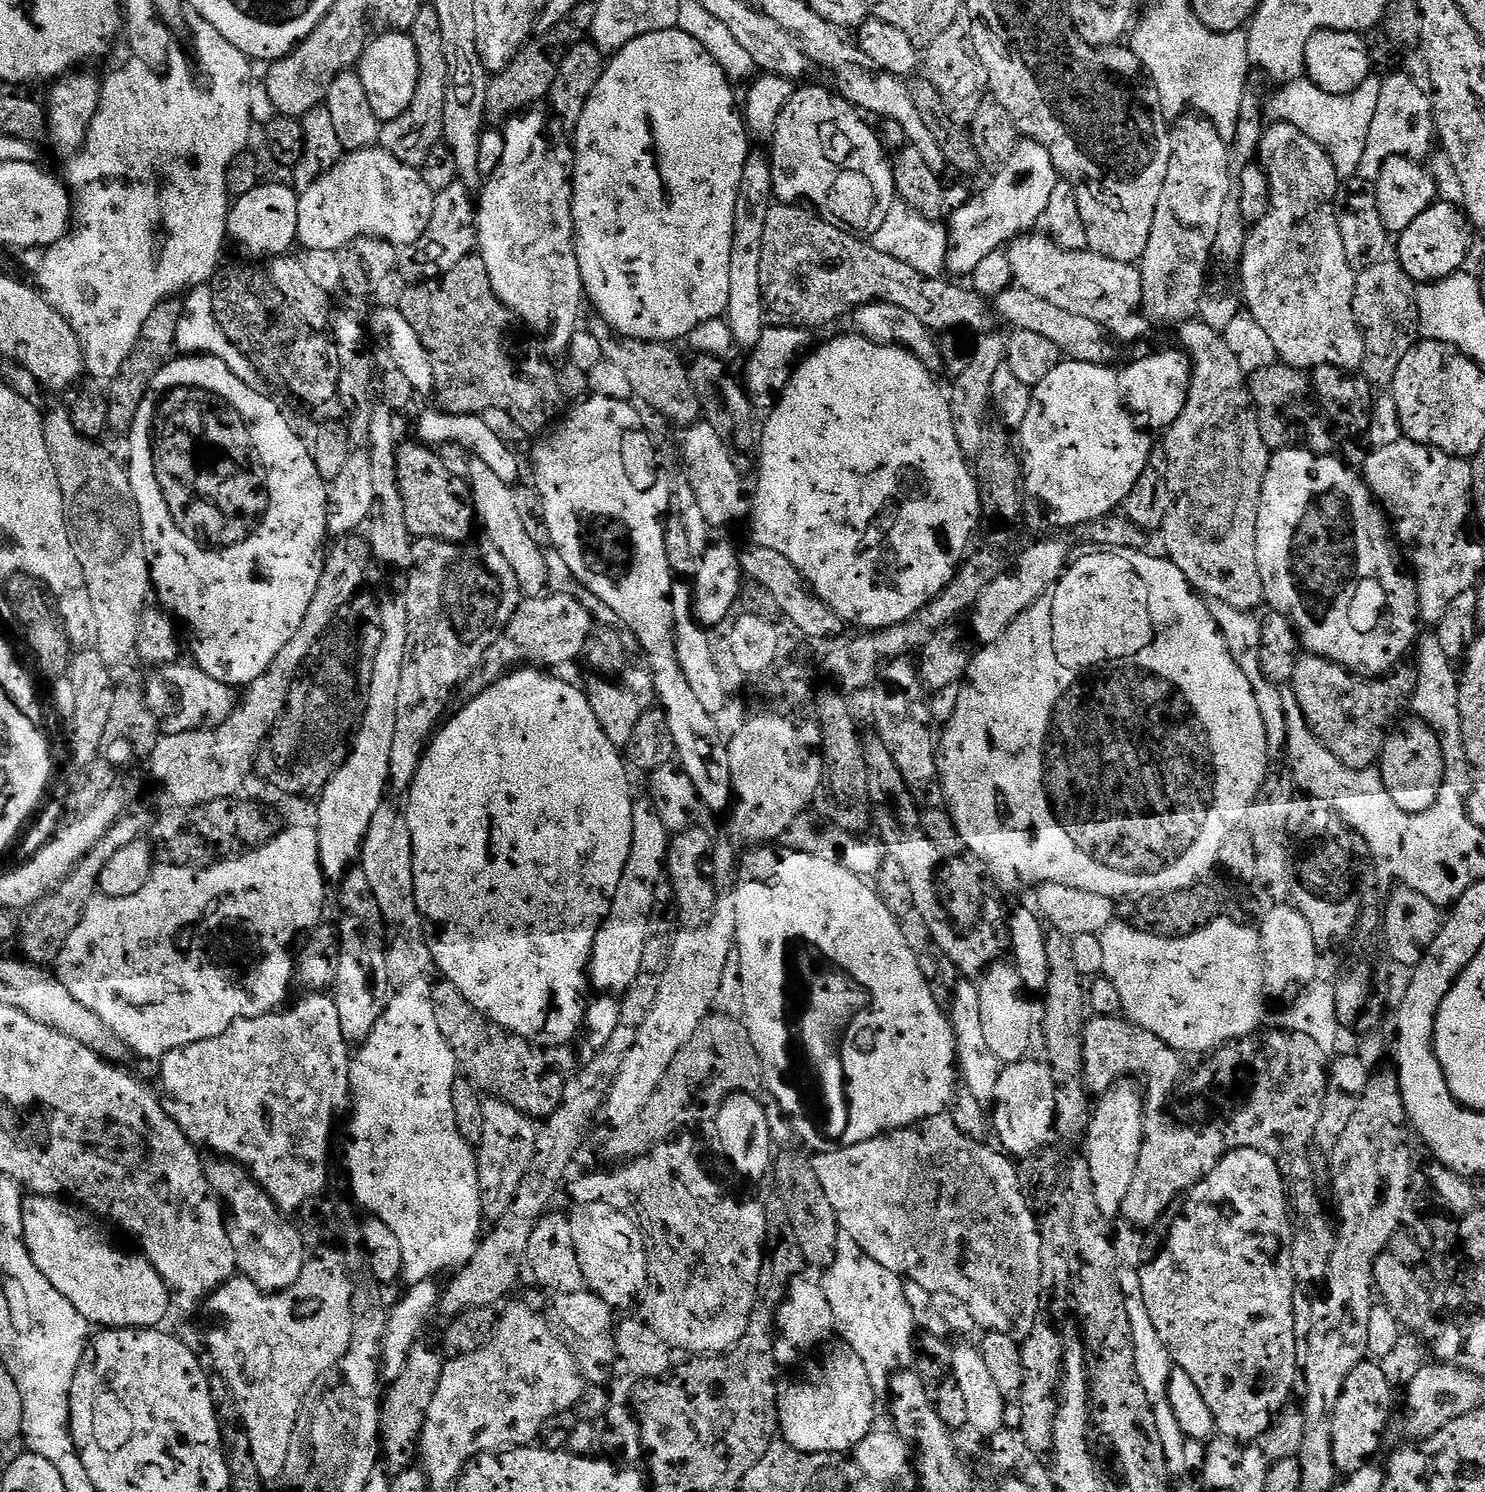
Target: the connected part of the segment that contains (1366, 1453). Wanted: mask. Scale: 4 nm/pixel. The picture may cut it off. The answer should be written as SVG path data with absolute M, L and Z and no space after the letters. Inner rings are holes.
M1365 1358L1346 1378L1342 1386L1342 1395L1338 1397L1338 1406L1334 1406L1334 1430L1332 1431L1332 1445L1334 1446L1334 1466L1337 1473L1351 1474L1362 1470L1375 1456L1384 1440L1384 1431L1392 1420L1392 1384L1388 1376L1379 1368L1379 1363Z

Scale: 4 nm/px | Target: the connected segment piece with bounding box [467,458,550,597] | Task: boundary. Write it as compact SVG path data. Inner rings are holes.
M475 458L470 462L468 487L472 489L472 506L479 527L484 527L487 543L493 544L506 558L510 570L514 570L514 578L518 578L518 586L525 597L542 596L549 591L550 581L548 567L544 558L545 549L538 542L532 541L522 527L522 521L514 503L513 485L502 482L486 462Z

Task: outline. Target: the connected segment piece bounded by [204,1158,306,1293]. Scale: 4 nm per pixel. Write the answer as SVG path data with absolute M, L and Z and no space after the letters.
M209 1159L205 1163L204 1173L217 1196L226 1205L228 1237L230 1246L234 1246L239 1275L254 1282L254 1286L266 1293L292 1288L306 1263L306 1245L299 1227L288 1221L291 1219L277 1208L263 1186L253 1180L248 1169L235 1160Z

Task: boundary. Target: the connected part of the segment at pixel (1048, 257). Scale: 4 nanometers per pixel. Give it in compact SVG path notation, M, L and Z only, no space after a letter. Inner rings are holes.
M1033 230L1017 236L1006 251L1014 284L1038 294L1051 305L1079 317L1090 318L1117 341L1140 340L1150 329L1142 311L1142 278L1136 264L1114 262L1102 254L1085 250L1071 252L1052 241L1051 236Z

